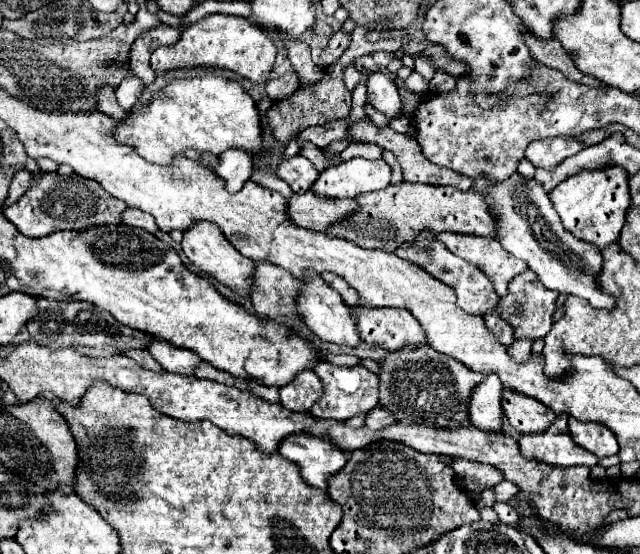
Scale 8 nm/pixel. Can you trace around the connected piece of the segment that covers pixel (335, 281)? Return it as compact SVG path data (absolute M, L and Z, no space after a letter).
M322 272L322 278L324 278L326 284L330 284L330 286L342 296L342 300L344 300L348 306L356 306L356 304L358 304L358 294L356 294L340 276L330 274L330 272Z

